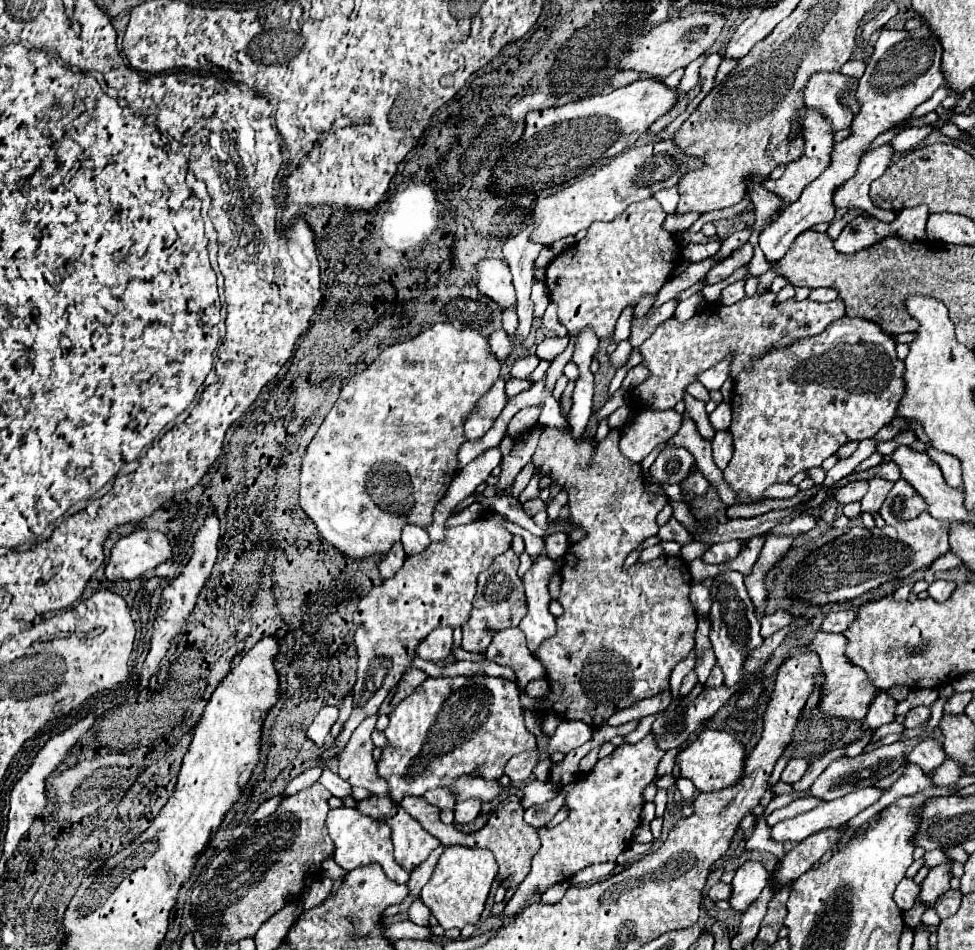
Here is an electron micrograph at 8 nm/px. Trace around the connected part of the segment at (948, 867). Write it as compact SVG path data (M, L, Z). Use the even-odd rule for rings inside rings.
M944 862L930 868L926 880L922 882L920 902L934 904L936 898L942 896L950 888L950 878L952 878L952 862Z

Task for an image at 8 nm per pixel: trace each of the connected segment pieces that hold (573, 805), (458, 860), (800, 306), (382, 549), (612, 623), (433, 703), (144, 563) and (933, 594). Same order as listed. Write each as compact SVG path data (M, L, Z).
M646 736L638 744L620 746L612 756L598 760L590 774L584 774L576 782L564 786L568 792L566 804L570 814L552 830L538 828L542 846L532 858L532 870L526 876L526 882L522 882L514 898L508 900L504 910L506 916L516 916L530 896L546 892L550 886L568 880L572 874L590 864L616 862L618 854L628 846L632 832L640 824L640 812L644 806L642 792L656 778L656 766L662 756L662 750L654 750L654 742Z
M448 846L442 852L442 856L440 856L436 868L434 868L432 878L422 888L420 900L436 916L436 920L440 922L440 926L444 930L448 930L448 928L458 928L460 930L466 924L476 924L478 922L496 872L498 872L498 864L494 862L494 856L488 850Z
M766 292L762 296L742 298L732 306L720 306L716 302L708 304L702 312L694 314L694 318L684 324L676 318L668 318L640 346L640 352L644 356L642 364L648 366L650 378L638 386L638 406L658 410L674 408L674 404L682 400L684 388L690 382L696 382L696 374L714 366L728 352L734 352L734 360L730 364L730 378L734 378L744 368L750 368L752 358L766 354L766 350L774 346L788 346L790 342L816 336L842 316L844 302L840 298L828 304L812 300L800 302L796 298L778 302L774 292Z
M438 322L434 326L430 326L428 330L420 332L416 338L410 338L406 342L398 342L394 346L388 346L386 350L382 350L382 354L360 374L352 376L336 404L332 406L332 410L328 412L328 416L324 418L322 426L318 428L316 436L312 438L312 442L306 446L306 452L302 456L302 466L300 466L300 490L298 490L298 498L300 498L300 508L306 512L306 516L316 524L318 532L332 542L344 556L360 560L364 556L372 556L372 554L386 554L392 548L392 542L400 538L400 530L406 524L416 524L420 528L430 526L432 522L432 512L438 504L438 500L446 494L452 478L458 472L458 446L466 440L464 438L464 418L476 408L476 402L490 390L490 386L494 384L494 380L500 376L500 362L496 362L496 358L488 352L488 340L474 328L464 328L464 330L456 330L452 324L444 324Z
M542 428L538 448L532 456L534 474L548 474L552 484L568 492L568 520L584 530L584 536L568 546L560 568L562 586L558 602L564 614L556 618L556 634L546 638L534 652L534 658L540 660L546 670L546 682L550 686L540 698L536 714L544 714L544 710L554 712L564 720L580 720L590 728L600 728L614 712L668 688L670 672L694 646L698 626L694 606L688 600L690 572L680 556L662 556L652 562L638 562L628 570L622 568L627 555L638 548L640 542L658 534L656 514L666 506L668 498L646 490L640 464L624 458L618 450L618 442L618 428L612 428L598 444L594 444L587 430L576 440L566 428Z
M484 674L454 676L454 678L426 678L408 698L404 698L390 714L390 724L384 730L388 744L376 764L378 776L389 785L389 797L397 806L404 796L424 796L432 788L450 788L456 778L474 774L484 780L496 780L512 754L534 750L534 734L524 726L518 686L506 678L492 678Z
M134 530L122 536L110 552L104 576L108 580L134 580L172 556L168 538L154 530Z
M934 580L930 586L928 586L928 594L930 598L938 600L938 602L944 602L950 598L950 594L954 592L956 584L954 582L948 582L948 580Z

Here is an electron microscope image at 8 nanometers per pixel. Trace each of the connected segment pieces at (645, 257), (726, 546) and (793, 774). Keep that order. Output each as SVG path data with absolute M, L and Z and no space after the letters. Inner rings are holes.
M656 198L630 204L612 222L594 222L580 242L548 266L550 300L558 304L558 318L570 332L592 326L598 338L608 338L628 304L638 304L644 294L658 294L660 286L680 264L676 240L662 230L664 218L666 212Z
M730 540L730 542L722 542L722 544L712 544L706 554L702 556L702 562L706 564L724 564L724 562L730 562L732 558L738 556L740 552L740 540Z
M804 758L790 760L790 762L786 764L786 768L784 768L780 780L786 782L786 784L794 784L794 782L798 782L798 780L802 778L802 774L806 772L806 768L808 768L808 762L806 762Z

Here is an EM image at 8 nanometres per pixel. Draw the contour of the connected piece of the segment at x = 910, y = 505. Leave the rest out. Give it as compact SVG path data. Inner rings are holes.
M898 480L886 496L886 502L880 508L880 516L886 524L896 524L904 520L916 518L920 512L926 510L926 502L922 496L906 482Z

